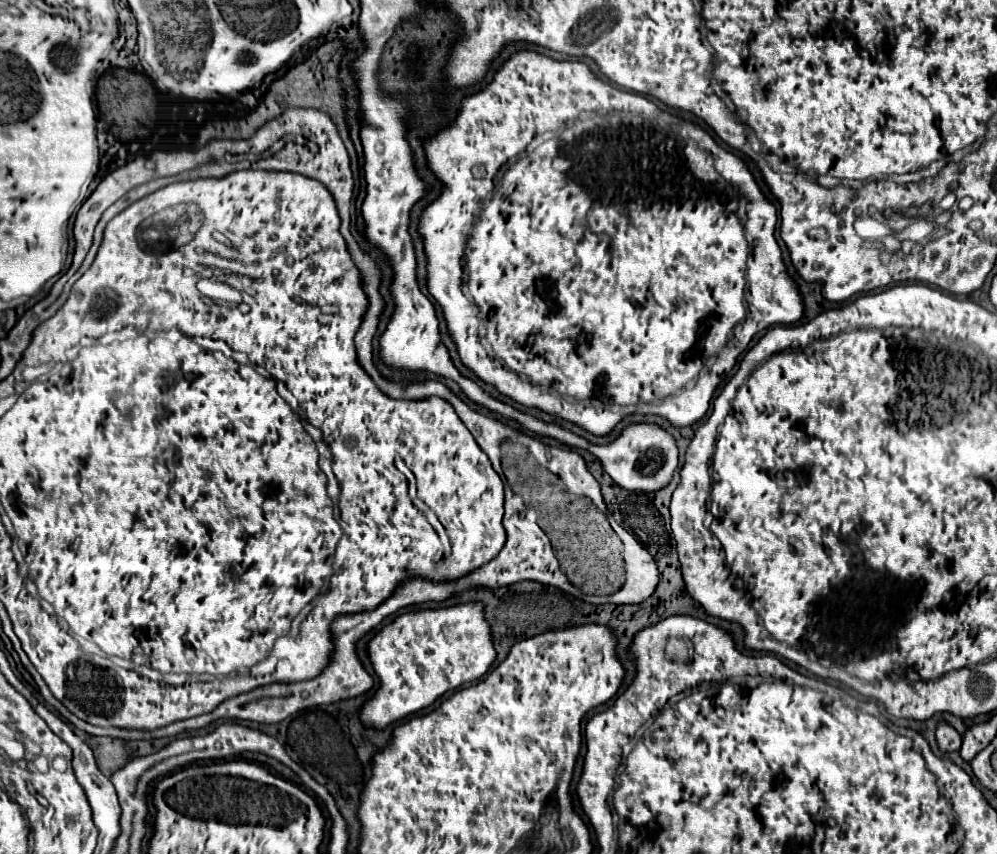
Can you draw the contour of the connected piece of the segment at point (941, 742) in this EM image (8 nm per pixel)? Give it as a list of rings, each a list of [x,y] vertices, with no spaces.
[[[947,721],[937,723],[937,745],[941,751],[955,751],[961,747],[961,735],[957,733],[955,727],[951,727]]]

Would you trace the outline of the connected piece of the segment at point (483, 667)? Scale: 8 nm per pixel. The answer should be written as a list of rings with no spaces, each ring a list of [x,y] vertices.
[[[481,601],[403,613],[367,643],[367,655],[379,679],[379,689],[359,709],[359,721],[363,727],[379,731],[433,705],[445,689],[451,691],[479,679],[497,659],[491,625],[485,619],[485,605]]]

